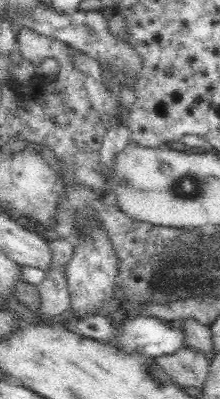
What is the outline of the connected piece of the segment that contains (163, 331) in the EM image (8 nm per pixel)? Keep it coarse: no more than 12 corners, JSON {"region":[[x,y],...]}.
{"region":[[126,318],[108,342],[125,353],[178,352],[180,322]]}

